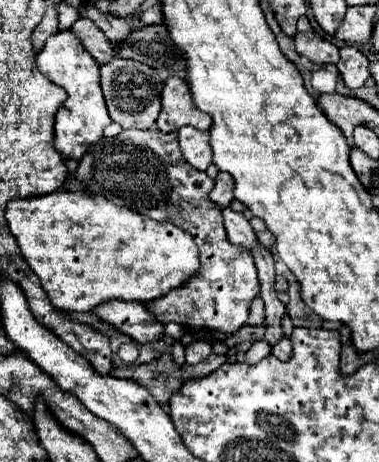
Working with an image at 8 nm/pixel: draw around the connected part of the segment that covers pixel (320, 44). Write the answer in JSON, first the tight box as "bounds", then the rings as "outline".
{"bounds":[294,17,340,65],"outline":[[[306,17],[298,19],[298,31],[294,35],[294,41],[296,41],[296,51],[308,57],[312,63],[326,65],[326,63],[338,63],[340,59],[338,47],[326,41],[320,33],[316,33]]]}

